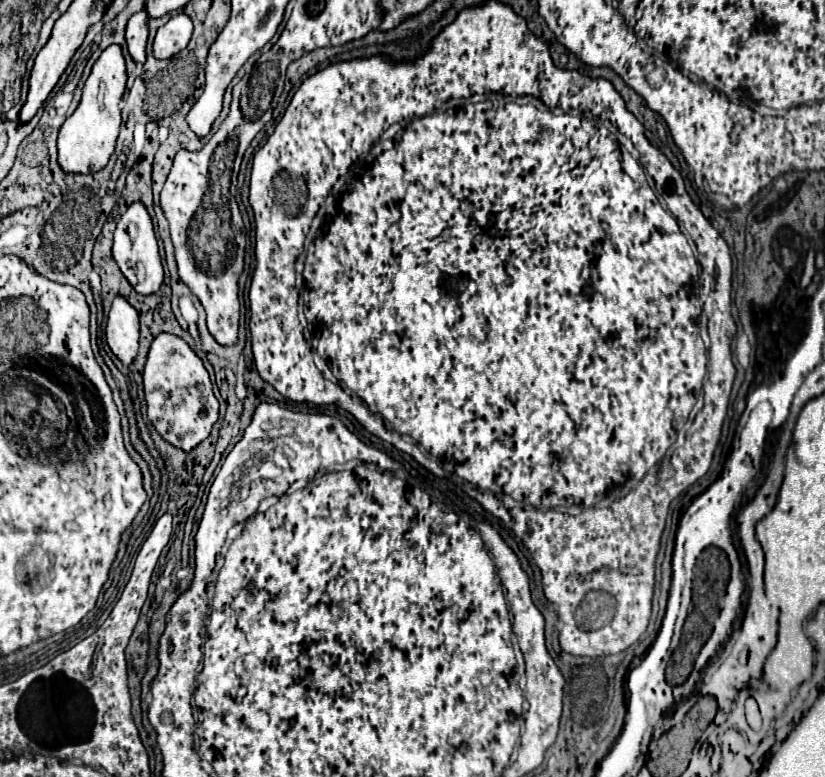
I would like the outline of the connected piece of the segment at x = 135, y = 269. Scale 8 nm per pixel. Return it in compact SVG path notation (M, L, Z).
M136 201L128 207L128 211L120 217L118 227L114 231L114 247L112 255L124 273L124 277L130 281L130 285L140 293L140 295L150 295L156 293L164 281L164 269L162 269L162 259L158 253L158 243L152 227L152 219L144 207L142 201Z

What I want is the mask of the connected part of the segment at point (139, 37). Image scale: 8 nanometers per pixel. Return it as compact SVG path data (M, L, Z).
M146 9L134 13L126 27L126 41L128 51L136 63L146 61L146 43L148 43L148 13Z

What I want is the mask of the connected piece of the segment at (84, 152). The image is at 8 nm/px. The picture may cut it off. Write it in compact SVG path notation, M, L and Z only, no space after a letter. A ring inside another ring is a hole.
M110 45L96 59L90 77L84 83L82 99L76 111L62 123L58 135L58 163L64 171L72 173L96 173L106 167L114 153L118 129L120 129L120 101L126 89L126 61L120 45Z

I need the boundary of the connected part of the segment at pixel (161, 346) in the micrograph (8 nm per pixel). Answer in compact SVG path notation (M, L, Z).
M160 333L148 351L144 367L144 393L148 401L148 417L156 431L172 445L190 451L200 445L218 419L218 401L202 359L190 345L172 333Z

